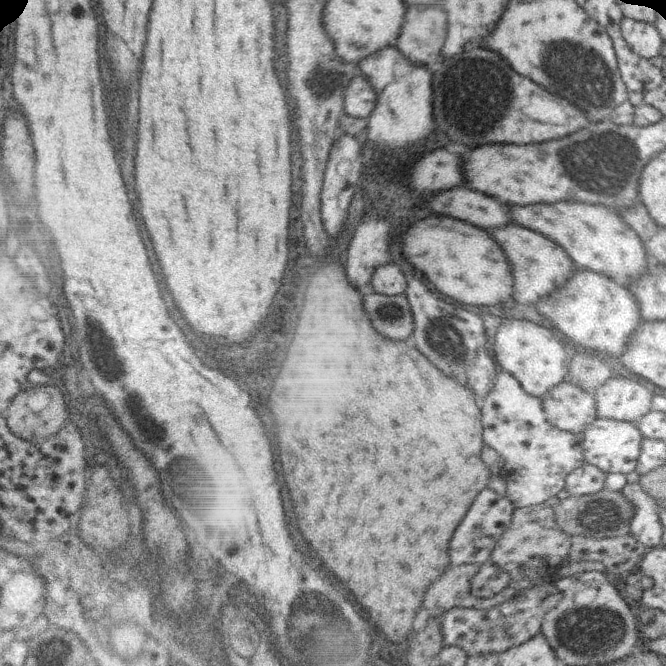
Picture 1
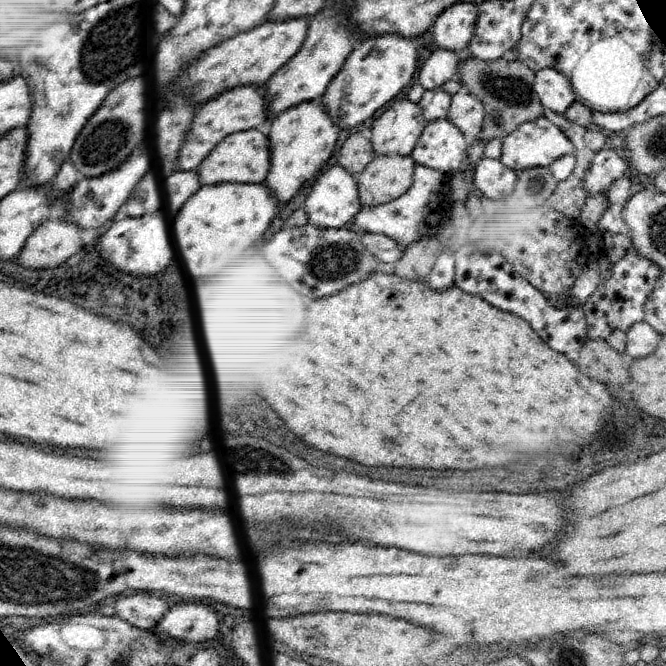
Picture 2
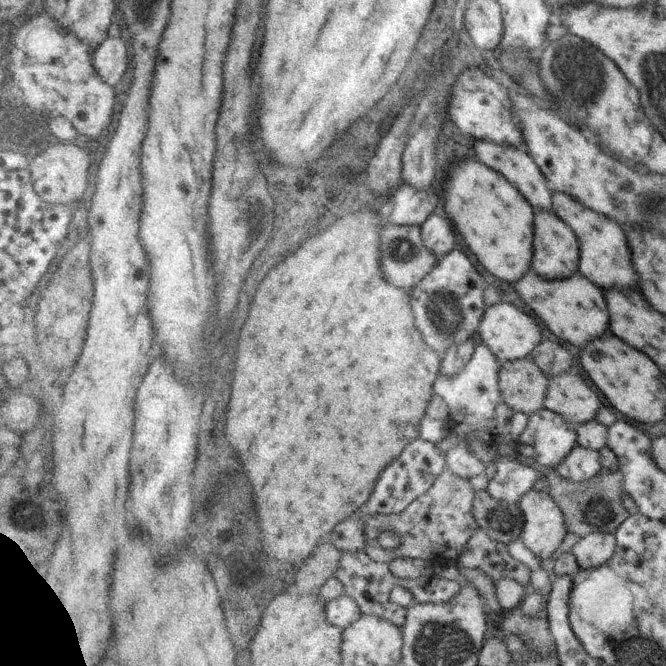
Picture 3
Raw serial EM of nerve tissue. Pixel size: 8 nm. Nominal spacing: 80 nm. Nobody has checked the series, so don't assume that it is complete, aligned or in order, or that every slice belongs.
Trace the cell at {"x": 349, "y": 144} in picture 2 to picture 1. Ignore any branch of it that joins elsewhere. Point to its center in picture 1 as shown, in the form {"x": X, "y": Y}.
{"x": 589, "y": 372}

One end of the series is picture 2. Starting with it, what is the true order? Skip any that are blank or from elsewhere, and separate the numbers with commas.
2, 3, 1

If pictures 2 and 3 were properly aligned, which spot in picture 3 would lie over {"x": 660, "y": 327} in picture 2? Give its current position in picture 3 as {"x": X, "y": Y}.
{"x": 347, "y": 631}

